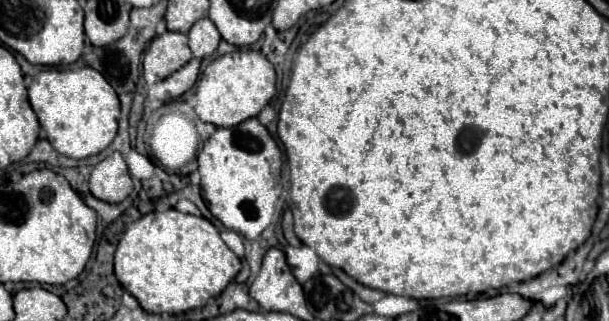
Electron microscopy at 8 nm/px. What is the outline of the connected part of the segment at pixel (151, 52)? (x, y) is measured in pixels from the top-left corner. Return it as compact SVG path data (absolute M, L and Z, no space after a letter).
M167 30L165 34L157 36L147 48L143 58L143 78L147 84L159 82L177 72L191 58L193 54L189 50L187 36Z

